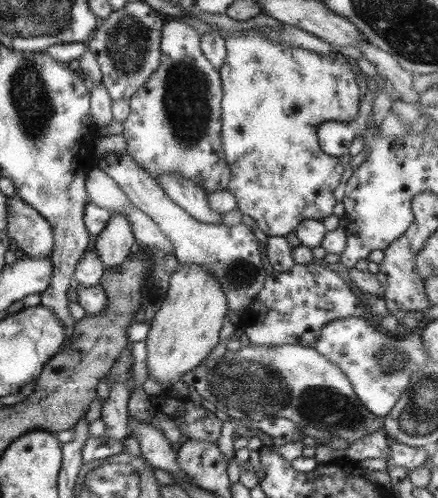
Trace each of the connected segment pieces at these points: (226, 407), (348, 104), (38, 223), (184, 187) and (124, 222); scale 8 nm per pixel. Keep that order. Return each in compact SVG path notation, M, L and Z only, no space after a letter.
M295 344L281 346L242 347L235 352L225 351L221 357L201 363L183 374L187 385L193 386L205 405L213 411L225 412L233 420L261 420L267 416L283 418L301 426L311 426L315 430L328 432L351 444L379 428L379 417L371 414L356 397L351 383L329 359L320 355L315 349Z
M258 30L232 31L224 39L226 56L223 65L220 66L218 74L220 75L222 98L220 100L221 108L221 126L220 126L220 143L224 152L226 167L231 173L231 178L227 182L225 190L229 191L235 198L236 209L245 216L249 216L255 221L257 228L264 232L267 237L285 237L289 232L293 232L296 226L303 219L322 220L331 216L331 208L336 203L333 198L333 190L339 185L343 168L348 164L350 159L349 153L343 156L332 157L325 154L318 145L316 137L317 128L324 122L341 122L348 123L355 119L359 105L359 88L355 82L355 75L351 71L348 58L339 54L317 55L303 48L293 48L285 43L275 43L270 38L265 38Z
M10 198L6 214L6 235L30 257L46 257L52 247L52 230L49 223L26 202Z
M167 173L159 176L156 184L163 190L163 193L182 208L189 216L197 222L221 225L222 214L209 210L205 192L197 187L191 180L185 180L177 173Z
M121 211L110 213L103 230L93 240L95 252L105 271L121 265L136 246L135 243L129 219Z

